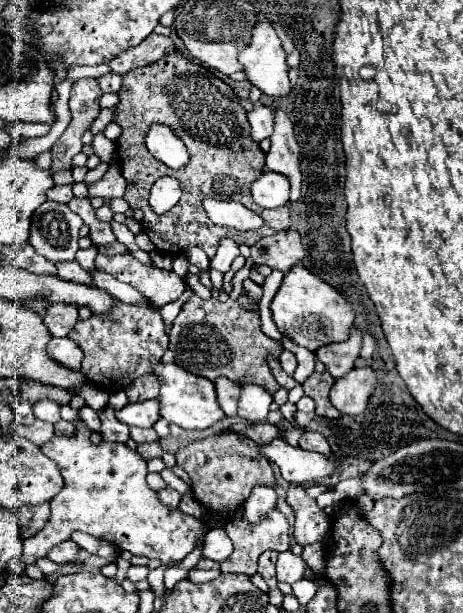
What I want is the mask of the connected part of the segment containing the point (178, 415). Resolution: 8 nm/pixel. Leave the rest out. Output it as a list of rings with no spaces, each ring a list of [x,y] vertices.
[[[162,362],[152,366],[152,374],[160,380],[160,394],[158,394],[160,416],[166,418],[168,422],[178,424],[184,430],[204,430],[224,418],[224,412],[216,402],[214,384],[210,380],[194,376],[176,364],[162,364]]]

